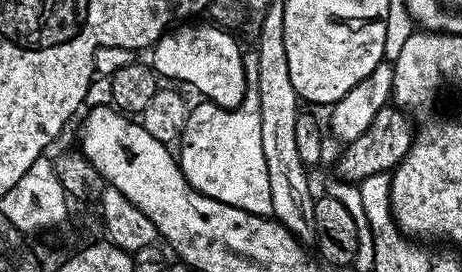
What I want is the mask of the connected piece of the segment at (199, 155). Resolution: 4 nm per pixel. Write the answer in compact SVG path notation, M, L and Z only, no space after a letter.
M247 88L246 97L242 100L240 105L234 109L225 109L219 105L213 105L212 102L202 99L197 102L190 111L190 118L186 124L186 130L182 132L180 138L180 145L183 145L182 150L177 150L176 156L178 158L178 165L182 168L182 173L186 177L187 183L190 187L197 191L208 195L212 199L220 199L220 203L228 203L232 207L240 207L249 213L258 213L261 217L269 218L272 214L272 191L268 187L268 166L264 164L264 143L260 143L260 107L258 106L258 91L257 88Z

